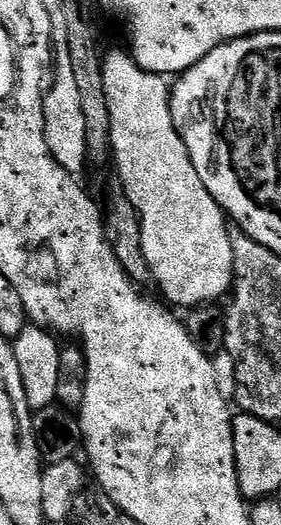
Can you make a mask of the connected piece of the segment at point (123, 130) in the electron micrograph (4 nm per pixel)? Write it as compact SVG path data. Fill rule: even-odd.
M116 49L113 53L105 52L103 58L106 103L110 107L112 128L111 156L120 172L119 184L140 214L142 251L146 255L152 281L160 284L160 289L164 292L163 300L173 306L192 307L197 303L216 303L232 287L233 234L228 233L229 218L210 195L210 191L206 191L206 183L198 179L198 171L194 171L186 143L174 127L169 82L164 82L167 80L161 74L143 69L131 52L124 50L123 53Z

